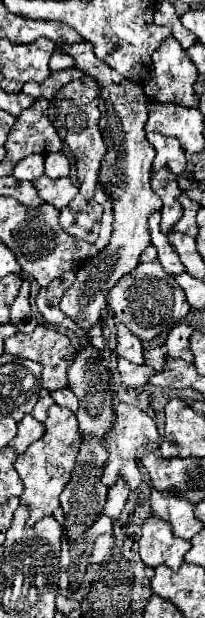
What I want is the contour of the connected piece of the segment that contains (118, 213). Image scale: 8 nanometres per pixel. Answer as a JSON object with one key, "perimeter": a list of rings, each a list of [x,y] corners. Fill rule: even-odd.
{"perimeter":[[[73,43],[65,47],[59,47],[61,53],[67,53],[73,57],[75,67],[81,69],[85,75],[91,75],[97,79],[101,87],[99,97],[99,111],[101,111],[101,133],[107,143],[107,155],[101,163],[99,181],[105,187],[105,191],[111,195],[113,201],[113,235],[109,241],[109,247],[101,251],[97,257],[89,259],[85,267],[77,271],[75,283],[65,291],[59,307],[61,311],[73,319],[83,331],[89,331],[93,325],[103,321],[103,309],[107,307],[107,293],[117,285],[121,277],[125,277],[129,271],[133,271],[139,265],[139,255],[145,251],[145,247],[151,243],[149,239],[149,225],[147,219],[153,211],[161,209],[161,199],[151,189],[151,165],[155,159],[155,151],[151,143],[145,139],[145,123],[149,113],[149,99],[143,93],[143,87],[137,83],[131,83],[129,79],[123,79],[121,83],[111,81],[111,69],[107,63],[101,63],[93,55],[93,47],[89,43]]]}

